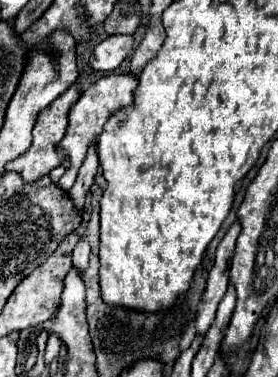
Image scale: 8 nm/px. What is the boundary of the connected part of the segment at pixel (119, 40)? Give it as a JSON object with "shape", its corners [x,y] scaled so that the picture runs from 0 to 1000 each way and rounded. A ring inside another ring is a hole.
{"shape":[[[439,90],[388,95],[381,106],[367,106],[331,127],[331,149],[317,159],[324,180],[338,191],[381,191],[381,196],[410,191],[439,170],[439,159],[475,138],[475,117],[482,117],[475,95]]]}

